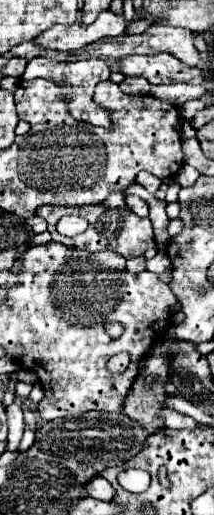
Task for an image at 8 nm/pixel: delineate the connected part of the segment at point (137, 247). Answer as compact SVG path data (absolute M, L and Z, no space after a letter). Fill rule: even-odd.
M109 194L103 202L93 204L93 206L75 206L75 208L63 208L63 206L43 206L35 212L37 216L41 216L43 220L47 220L49 224L49 232L53 236L55 242L61 242L63 246L69 248L77 248L77 250L87 250L87 252L101 252L101 250L113 250L117 254L121 254L123 258L133 258L133 256L143 256L143 252L147 248L155 248L155 238L153 238L153 226L149 218L139 218L135 216L127 204L125 204L125 194ZM63 216L81 216L89 222L87 230L75 238L65 238L61 236L55 226L59 222L59 218Z

